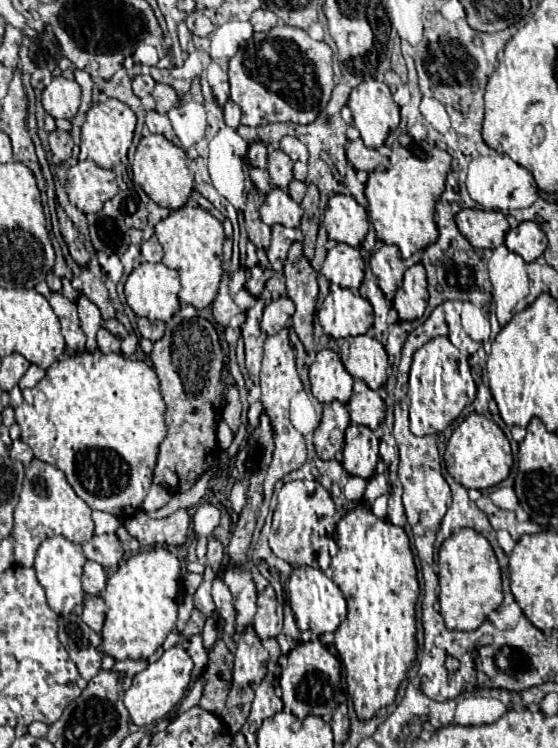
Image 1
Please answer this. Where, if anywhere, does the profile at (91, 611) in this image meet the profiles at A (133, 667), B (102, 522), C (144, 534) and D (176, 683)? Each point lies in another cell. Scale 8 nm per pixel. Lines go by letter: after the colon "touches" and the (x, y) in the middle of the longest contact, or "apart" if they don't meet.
A: apart
B: apart
C: apart
D: apart

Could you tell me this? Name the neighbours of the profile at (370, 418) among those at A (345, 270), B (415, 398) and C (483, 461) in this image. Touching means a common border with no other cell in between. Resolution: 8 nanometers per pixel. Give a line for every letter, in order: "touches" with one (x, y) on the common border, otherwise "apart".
A: apart
B: apart
C: apart

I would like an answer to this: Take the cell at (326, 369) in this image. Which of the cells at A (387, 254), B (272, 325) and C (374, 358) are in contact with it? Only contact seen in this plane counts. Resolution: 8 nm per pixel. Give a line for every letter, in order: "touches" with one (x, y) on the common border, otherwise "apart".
A: apart
B: apart
C: touches (344, 365)

